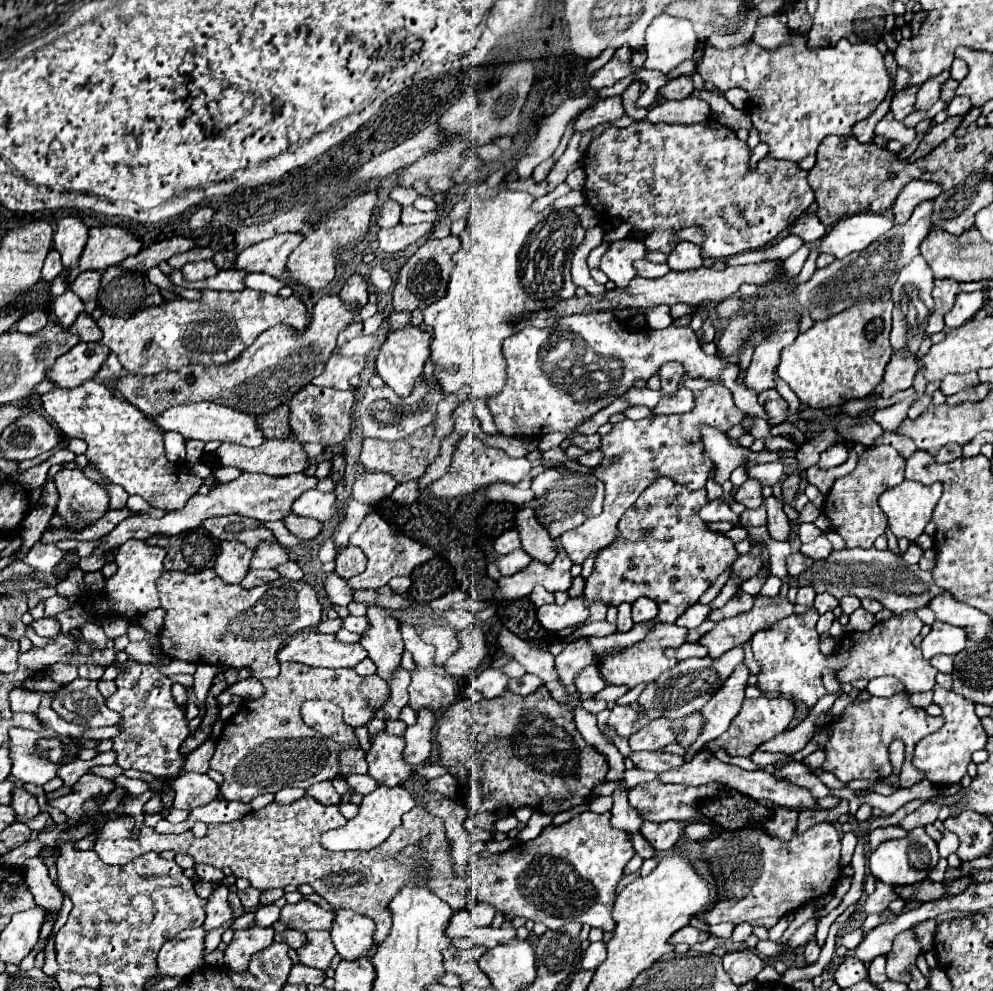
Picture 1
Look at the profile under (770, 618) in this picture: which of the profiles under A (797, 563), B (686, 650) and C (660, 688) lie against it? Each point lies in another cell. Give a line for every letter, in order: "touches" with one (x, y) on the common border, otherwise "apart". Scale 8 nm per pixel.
A: apart
B: touches (704, 646)
C: touches (723, 653)

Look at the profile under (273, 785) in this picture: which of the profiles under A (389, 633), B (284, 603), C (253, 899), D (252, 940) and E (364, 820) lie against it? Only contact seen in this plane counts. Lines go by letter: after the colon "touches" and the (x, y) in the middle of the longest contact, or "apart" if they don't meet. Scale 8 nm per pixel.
A: touches (381, 677)
B: touches (275, 677)
C: apart
D: apart
E: apart

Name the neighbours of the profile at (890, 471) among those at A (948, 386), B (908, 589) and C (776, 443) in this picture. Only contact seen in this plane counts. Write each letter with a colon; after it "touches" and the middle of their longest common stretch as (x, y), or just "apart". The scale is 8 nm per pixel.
A: apart
B: touches (859, 547)
C: apart

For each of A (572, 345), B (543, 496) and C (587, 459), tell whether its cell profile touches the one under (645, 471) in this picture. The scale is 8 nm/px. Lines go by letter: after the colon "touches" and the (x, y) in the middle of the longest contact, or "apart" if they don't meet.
A: touches (733, 398)
B: touches (592, 516)
C: touches (601, 459)

